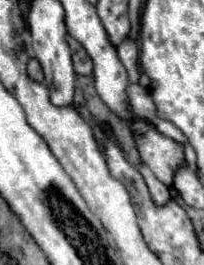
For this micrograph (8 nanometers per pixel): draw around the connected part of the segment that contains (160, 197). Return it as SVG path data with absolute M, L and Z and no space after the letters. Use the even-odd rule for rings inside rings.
M138 163L138 165L136 165L136 169L142 173L142 177L144 177L144 181L146 181L148 189L150 189L150 195L152 195L154 203L156 203L156 205L166 205L166 203L170 201L168 187L166 187L164 183L160 183L160 181L154 177L154 173L152 173L144 163Z

